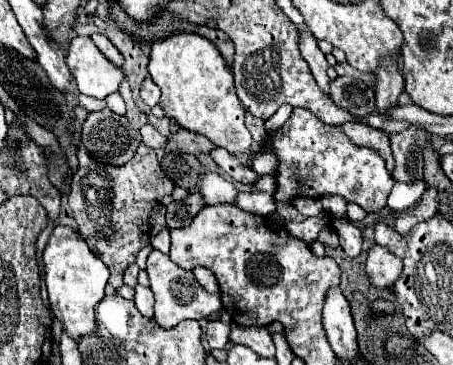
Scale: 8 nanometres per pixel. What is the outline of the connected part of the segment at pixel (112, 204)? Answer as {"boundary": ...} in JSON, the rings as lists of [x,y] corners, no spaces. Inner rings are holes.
{"boundary":[[[143,142],[139,144],[135,156],[123,166],[105,166],[91,160],[85,146],[79,146],[77,158],[79,170],[71,180],[69,192],[71,214],[77,222],[81,238],[109,268],[109,284],[113,288],[121,288],[125,268],[135,262],[137,252],[149,244],[149,216],[159,200],[173,192],[173,182],[161,170],[155,150],[147,148]]]}

